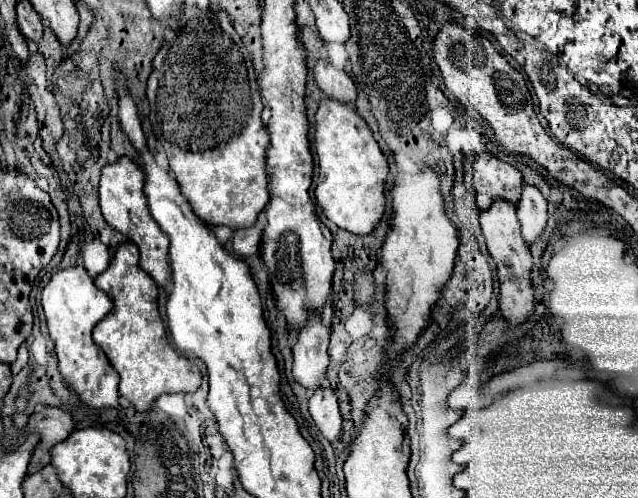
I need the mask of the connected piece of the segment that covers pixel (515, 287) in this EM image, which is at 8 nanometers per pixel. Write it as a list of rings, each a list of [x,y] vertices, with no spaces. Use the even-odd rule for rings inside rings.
[[[495,201],[491,209],[481,211],[479,219],[487,241],[487,249],[497,265],[497,275],[501,283],[501,291],[499,291],[501,313],[511,325],[519,325],[533,313],[533,289],[531,289],[533,261],[531,261],[529,245],[523,241],[519,233],[519,219],[515,213],[515,205],[507,205],[507,201]]]

